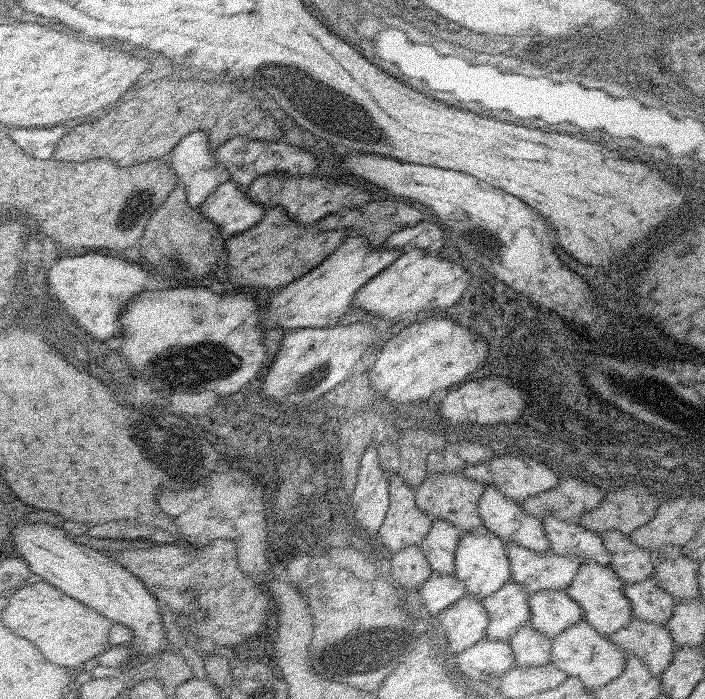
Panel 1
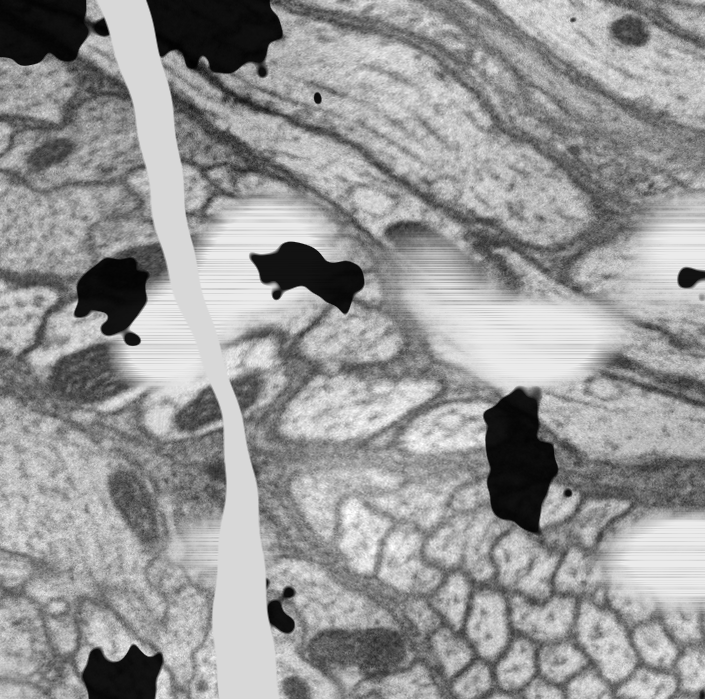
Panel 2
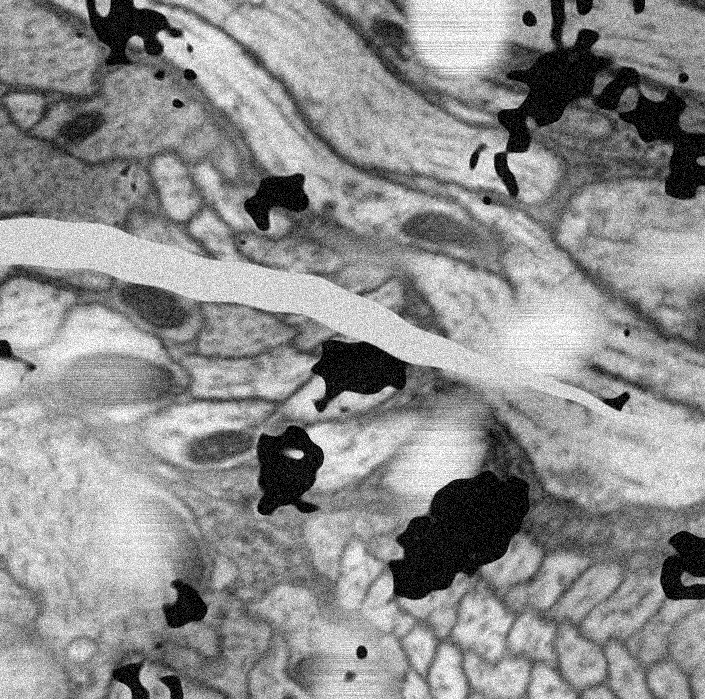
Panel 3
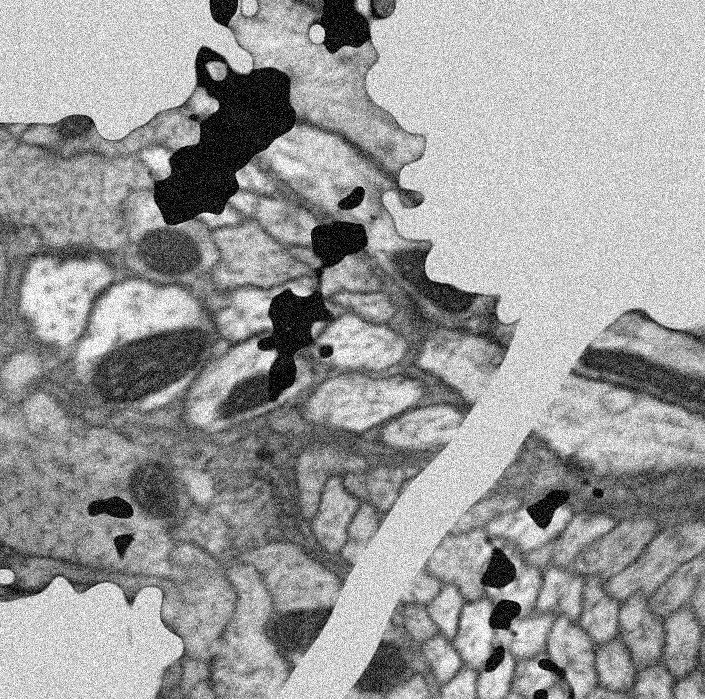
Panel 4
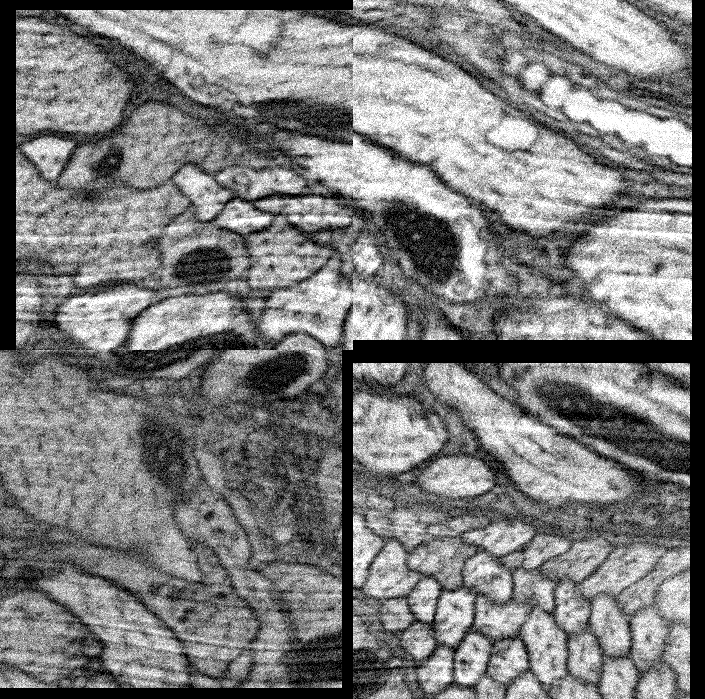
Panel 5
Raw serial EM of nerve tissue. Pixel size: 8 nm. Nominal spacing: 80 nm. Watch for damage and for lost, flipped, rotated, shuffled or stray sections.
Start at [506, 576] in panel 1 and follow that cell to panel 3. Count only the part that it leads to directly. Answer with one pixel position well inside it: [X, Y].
[448, 686]

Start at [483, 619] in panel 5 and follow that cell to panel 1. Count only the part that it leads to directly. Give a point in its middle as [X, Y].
[534, 571]

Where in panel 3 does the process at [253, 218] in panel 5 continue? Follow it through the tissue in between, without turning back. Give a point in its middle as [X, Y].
[210, 231]

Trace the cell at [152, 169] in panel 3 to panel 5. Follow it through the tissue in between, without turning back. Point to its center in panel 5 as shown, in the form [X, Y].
[208, 197]

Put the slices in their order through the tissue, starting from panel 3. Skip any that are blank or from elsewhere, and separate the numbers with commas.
3, 2, 4, 5, 1

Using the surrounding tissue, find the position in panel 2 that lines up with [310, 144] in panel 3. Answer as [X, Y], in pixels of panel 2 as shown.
[316, 151]

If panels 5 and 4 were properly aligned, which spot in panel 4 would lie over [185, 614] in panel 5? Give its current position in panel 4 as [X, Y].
[170, 597]

